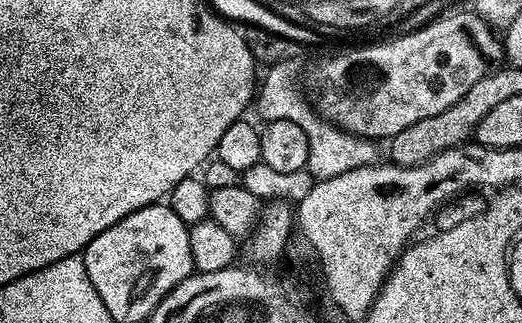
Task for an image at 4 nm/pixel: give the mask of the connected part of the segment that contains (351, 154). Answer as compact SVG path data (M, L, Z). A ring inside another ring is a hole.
M291 61L273 64L268 74L263 74L258 85L258 96L254 101L254 109L260 112L261 122L286 119L290 123L298 123L302 131L306 131L308 140L307 172L313 173L313 178L325 181L334 175L342 175L346 171L354 171L363 165L373 164L377 160L375 140L358 137L348 133L338 125L332 124L316 112L309 98L296 86L296 65Z

